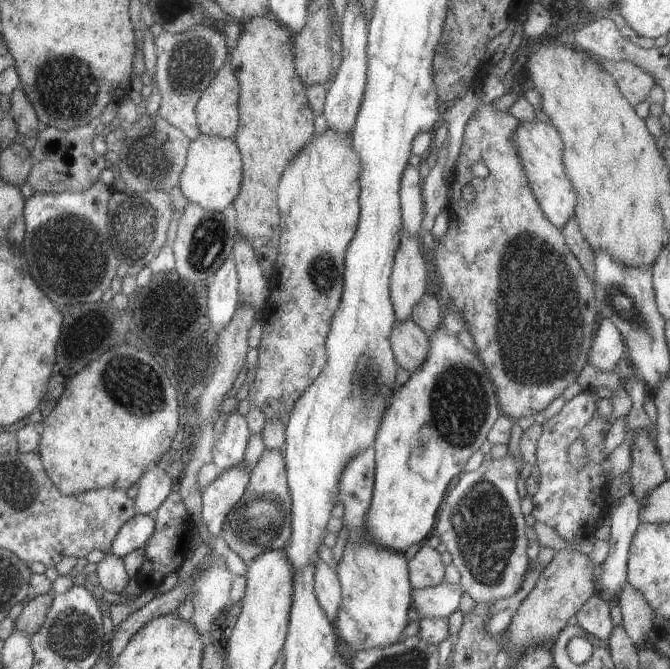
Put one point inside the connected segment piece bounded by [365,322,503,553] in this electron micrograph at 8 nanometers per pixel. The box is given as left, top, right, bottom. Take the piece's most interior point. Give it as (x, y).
(434, 422)

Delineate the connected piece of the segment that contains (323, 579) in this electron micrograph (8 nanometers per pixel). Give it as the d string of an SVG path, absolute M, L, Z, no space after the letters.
M318 559L315 564L313 587L326 618L335 626L338 607L342 600L341 584L337 570L330 567L326 561Z

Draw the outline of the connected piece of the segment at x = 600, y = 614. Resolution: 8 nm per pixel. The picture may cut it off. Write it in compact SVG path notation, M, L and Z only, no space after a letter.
M596 593L582 605L573 621L596 638L607 641L615 627L610 617L609 603L610 601Z

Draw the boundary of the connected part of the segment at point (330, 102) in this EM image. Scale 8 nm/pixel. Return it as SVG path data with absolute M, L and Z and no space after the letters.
M348 2L342 16L342 42L341 64L334 75L334 81L327 90L325 105L323 108L324 118L327 120L327 126L340 132L352 132L355 122L364 100L364 91L367 81L367 36L368 19L365 17L365 11L359 3Z

